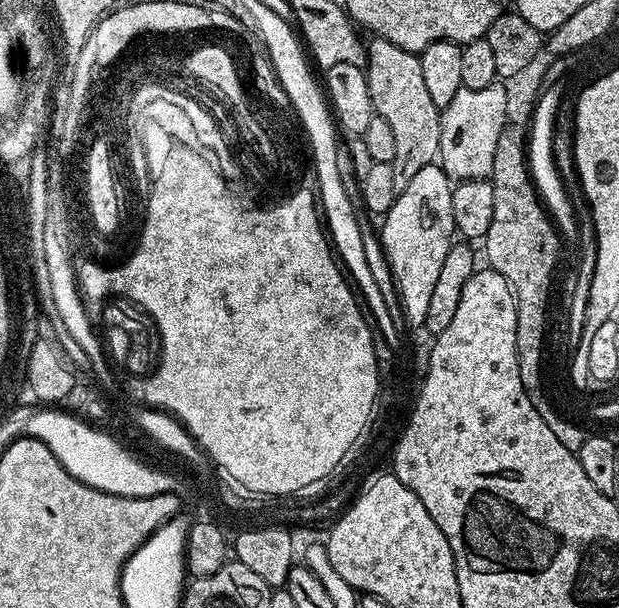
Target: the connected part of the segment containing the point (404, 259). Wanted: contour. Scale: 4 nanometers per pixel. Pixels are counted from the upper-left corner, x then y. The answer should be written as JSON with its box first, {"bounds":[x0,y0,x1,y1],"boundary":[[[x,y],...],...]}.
{"bounds":[381,165,456,328],"boundary":[[[432,165],[420,169],[413,181],[409,181],[405,191],[396,195],[395,203],[381,219],[383,251],[387,254],[395,287],[399,290],[403,315],[411,322],[412,328],[425,324],[425,313],[429,309],[433,288],[437,285],[437,276],[441,273],[441,265],[445,265],[445,253],[449,253],[453,245],[451,235],[454,236],[456,230],[451,200],[452,186],[452,180],[448,179],[442,167]]]}

